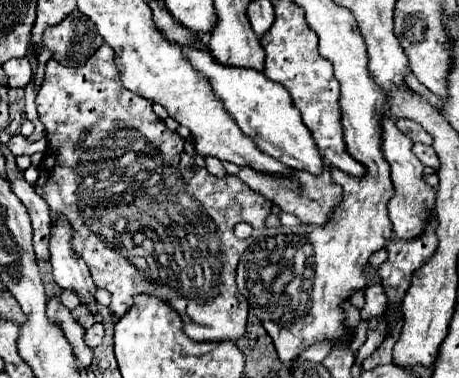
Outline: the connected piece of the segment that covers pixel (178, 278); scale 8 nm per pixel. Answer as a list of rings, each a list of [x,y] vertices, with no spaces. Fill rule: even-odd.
[[[101,45],[99,51],[97,51],[85,65],[75,67],[75,69],[65,69],[65,67],[59,65],[55,59],[49,59],[47,65],[45,65],[43,83],[41,83],[39,93],[37,93],[37,111],[39,111],[39,119],[41,119],[41,123],[45,125],[45,135],[47,135],[47,141],[49,141],[49,151],[47,151],[49,163],[41,163],[41,165],[39,165],[39,179],[35,181],[35,193],[41,195],[41,197],[47,201],[47,205],[49,205],[49,209],[51,209],[51,219],[65,217],[65,219],[69,221],[69,225],[71,225],[71,229],[73,229],[73,241],[71,241],[71,245],[73,245],[75,253],[89,265],[89,271],[91,271],[91,277],[93,277],[95,285],[97,285],[99,289],[107,289],[107,291],[111,293],[111,309],[113,309],[113,313],[117,313],[119,317],[123,317],[123,315],[133,307],[137,295],[155,295],[157,299],[161,299],[161,301],[165,301],[167,305],[171,305],[171,307],[185,319],[185,333],[187,333],[187,337],[191,337],[193,341],[199,341],[199,343],[239,341],[239,339],[245,335],[245,329],[247,329],[249,303],[247,303],[247,299],[239,293],[239,289],[237,289],[237,285],[235,285],[235,269],[237,269],[237,263],[239,263],[243,251],[249,247],[251,239],[245,239],[245,241],[237,239],[237,237],[233,235],[233,227],[235,227],[235,223],[239,223],[239,221],[247,221],[247,223],[251,223],[253,229],[255,229],[253,235],[263,233],[263,231],[265,231],[265,219],[269,217],[269,213],[271,213],[271,209],[273,209],[273,203],[271,203],[269,199],[265,201],[265,197],[259,195],[259,193],[251,193],[251,189],[247,189],[247,185],[245,185],[237,175],[225,175],[225,177],[219,179],[219,177],[211,175],[205,167],[195,165],[193,155],[189,155],[189,153],[185,151],[185,139],[183,139],[177,131],[167,129],[167,125],[153,113],[151,105],[153,105],[153,103],[151,103],[149,99],[143,99],[143,97],[139,97],[139,95],[135,95],[135,93],[131,93],[129,89],[123,87],[123,83],[121,83],[121,79],[119,79],[119,73],[117,73],[117,67],[115,67],[115,61],[113,61],[113,51],[111,51],[109,45]],[[85,127],[107,127],[107,133],[105,133],[105,135],[99,135],[99,137],[95,137],[95,139],[85,139],[85,141],[79,145],[81,133],[83,133]],[[121,221],[127,221],[127,223],[137,221],[137,225],[139,225],[141,229],[147,229],[147,233],[151,233],[151,235],[147,235],[147,237],[151,237],[151,241],[143,241],[143,243],[141,243],[141,245],[143,245],[143,251],[139,251],[141,255],[137,255],[137,253],[135,253],[135,255],[133,255],[133,253],[129,255],[125,249],[119,249],[119,247],[115,245],[115,239],[113,239],[113,237],[117,235],[115,223],[121,223]],[[107,227],[111,227],[109,233],[105,233]]]

